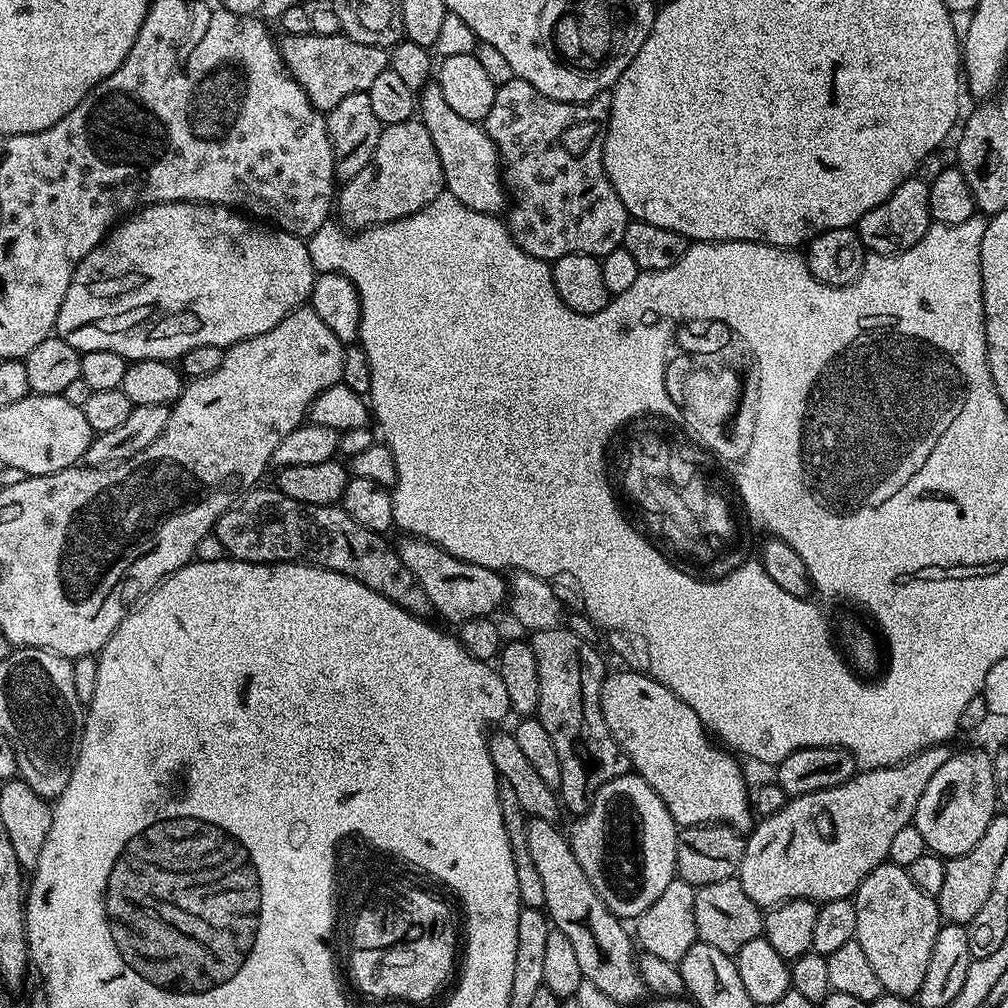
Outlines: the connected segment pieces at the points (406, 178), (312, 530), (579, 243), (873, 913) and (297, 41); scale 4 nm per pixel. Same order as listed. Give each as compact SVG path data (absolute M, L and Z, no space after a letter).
M416 118L385 124L380 129L378 146L370 162L339 189L338 220L348 230L363 230L405 220L444 191L442 162L438 162L438 150L434 150L434 141L430 139L426 126Z
M257 486L244 493L232 507L218 518L214 534L222 542L225 553L231 559L255 564L299 562L315 564L338 574L346 574L390 598L402 610L425 618L433 615L426 590L410 574L399 551L388 545L388 536L358 526L344 509L330 504L298 502L298 498L286 498L275 487Z
M513 78L497 87L494 106L490 106L490 114L486 114L482 127L500 151L504 187L511 203L512 200L516 203L512 213L510 208L506 216L508 231L526 254L549 262L566 254L602 258L623 245L630 217L604 173L604 139L611 105L611 91L599 92L584 104L567 104L546 98L546 94L534 90L525 80Z
M891 862L879 864L856 889L854 899L858 910L855 940L862 946L874 974L878 974L881 989L889 996L919 997L922 978L926 978L926 966L930 966L934 938L938 938L938 930L942 927L939 903L914 886L914 878L910 878L906 868Z
M346 35L289 36L279 41L280 57L288 75L306 90L306 96L319 112L327 114L342 98L355 92L367 92L370 82L389 68L389 53L377 44L354 42Z

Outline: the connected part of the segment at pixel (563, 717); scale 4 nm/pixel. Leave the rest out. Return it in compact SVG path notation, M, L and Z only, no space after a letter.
M566 626L542 630L531 633L530 643L534 650L534 658L538 658L538 686L540 687L540 697L535 715L546 726L546 734L550 734L550 742L554 742L554 750L558 750L558 758L562 766L562 778L558 795L563 807L568 808L575 814L583 814L592 805L592 796L596 792L588 786L592 778L584 778L578 760L572 756L574 752L570 750L572 746L584 746L588 742L588 724L586 724L586 712L584 712L584 686L582 686L582 662L576 662L576 635Z

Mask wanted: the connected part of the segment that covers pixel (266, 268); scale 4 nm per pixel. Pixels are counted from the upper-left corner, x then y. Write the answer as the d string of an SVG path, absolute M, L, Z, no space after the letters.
M185 200L166 202L165 204L150 204L147 208L139 209L127 218L121 219L112 231L104 237L103 242L86 258L76 265L70 290L66 290L66 298L62 302L62 310L58 310L55 335L62 342L74 346L81 354L90 350L114 350L114 354L122 354L129 362L134 360L167 360L179 361L190 350L198 346L218 346L229 349L232 345L254 338L258 334L266 334L266 330L274 330L282 318L286 318L295 308L301 307L311 297L312 283L318 273L310 262L307 243L301 237L281 232L275 226L257 222L239 211L224 207L223 204L191 204Z

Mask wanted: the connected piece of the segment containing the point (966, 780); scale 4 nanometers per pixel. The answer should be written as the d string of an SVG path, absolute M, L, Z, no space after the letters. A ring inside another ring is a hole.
M978 749L969 752L953 751L918 798L914 823L926 842L928 852L951 858L972 852L978 838L986 834L993 816L998 812L993 757Z

